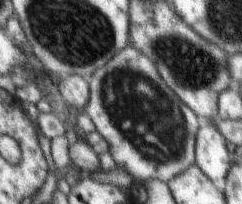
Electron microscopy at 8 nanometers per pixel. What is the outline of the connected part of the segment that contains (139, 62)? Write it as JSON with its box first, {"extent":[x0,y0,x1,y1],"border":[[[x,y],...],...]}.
{"extent":[84,42,202,183],"border":[[[128,42],[127,50],[113,58],[107,66],[102,66],[87,79],[90,86],[90,97],[84,112],[91,118],[99,133],[109,145],[108,151],[119,168],[123,168],[136,182],[158,180],[164,183],[173,181],[182,172],[197,161],[197,136],[202,121],[163,80],[155,62],[145,58],[142,51]]]}

